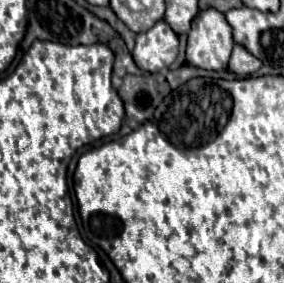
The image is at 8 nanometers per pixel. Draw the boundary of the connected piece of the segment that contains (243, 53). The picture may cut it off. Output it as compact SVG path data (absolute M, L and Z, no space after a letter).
M241 45L233 47L231 59L229 59L229 71L231 73L235 73L237 77L249 77L259 67L261 67L261 61L257 61L257 57L253 57L245 47L241 47Z

